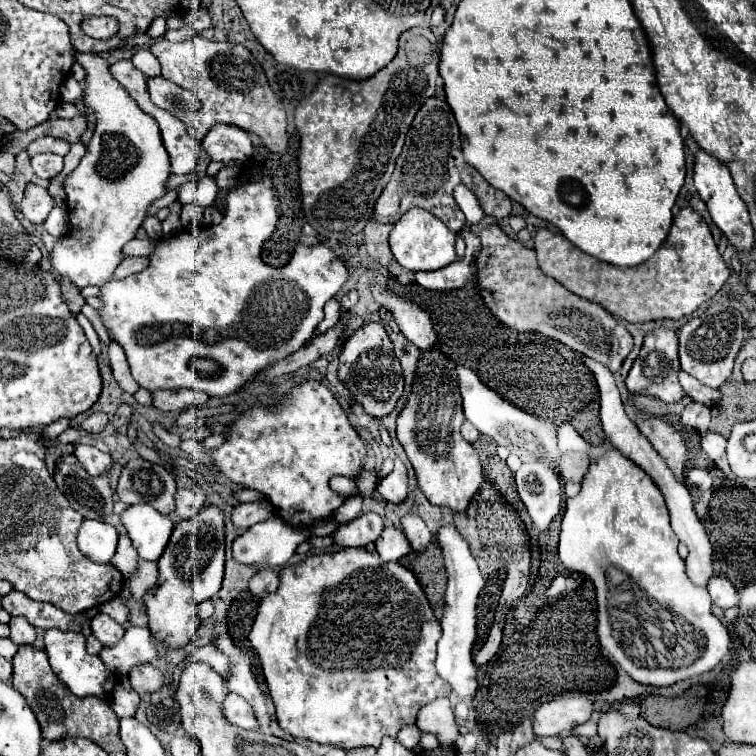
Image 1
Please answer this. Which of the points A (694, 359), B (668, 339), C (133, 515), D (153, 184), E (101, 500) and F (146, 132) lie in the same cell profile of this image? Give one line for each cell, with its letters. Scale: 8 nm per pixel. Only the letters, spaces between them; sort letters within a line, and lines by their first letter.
A
B
C
D F
E

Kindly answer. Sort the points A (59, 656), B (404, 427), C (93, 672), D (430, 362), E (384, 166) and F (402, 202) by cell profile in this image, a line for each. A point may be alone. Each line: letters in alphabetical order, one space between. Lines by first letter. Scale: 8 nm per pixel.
A C
B D
E
F

